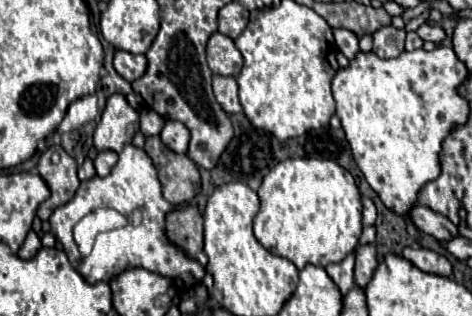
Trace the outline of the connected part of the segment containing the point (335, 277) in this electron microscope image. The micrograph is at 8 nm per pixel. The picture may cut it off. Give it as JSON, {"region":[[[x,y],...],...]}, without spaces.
{"region":[[[350,253],[342,263],[326,265],[326,273],[336,283],[336,287],[340,289],[342,295],[346,295],[346,291],[350,291],[354,287],[352,271],[354,271],[354,253]]]}

